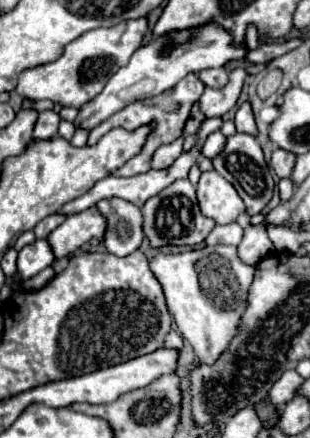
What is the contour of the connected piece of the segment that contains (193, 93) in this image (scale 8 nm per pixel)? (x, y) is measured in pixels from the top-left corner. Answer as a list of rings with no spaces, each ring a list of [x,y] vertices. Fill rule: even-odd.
[[[187,74],[187,78],[179,80],[171,90],[165,90],[163,94],[155,96],[155,98],[145,98],[141,102],[133,102],[129,106],[125,106],[123,110],[115,112],[111,118],[107,118],[105,122],[101,122],[97,128],[93,128],[89,132],[89,140],[87,140],[87,146],[93,146],[97,144],[97,140],[101,136],[105,136],[111,128],[125,128],[125,130],[137,130],[139,126],[149,126],[149,124],[155,124],[153,130],[149,132],[147,136],[147,142],[143,144],[141,152],[131,158],[129,162],[125,162],[121,168],[113,170],[111,176],[135,176],[135,174],[141,174],[141,172],[147,172],[151,170],[151,158],[153,158],[153,152],[163,146],[163,144],[171,144],[175,142],[175,138],[181,138],[183,134],[183,128],[185,128],[185,122],[189,118],[189,112],[191,112],[191,106],[201,98],[203,94],[203,82],[195,76],[195,74]]]

